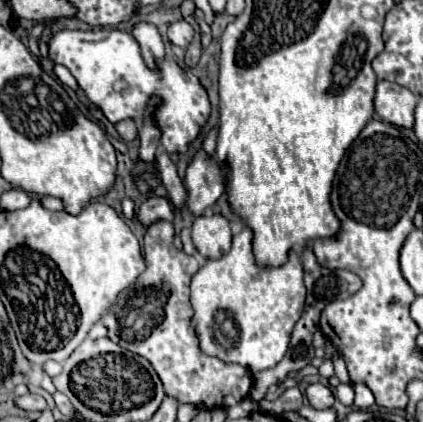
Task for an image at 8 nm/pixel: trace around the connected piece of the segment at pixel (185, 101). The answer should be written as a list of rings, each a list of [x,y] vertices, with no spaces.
[[[118,28],[60,30],[52,33],[48,52],[53,63],[65,65],[71,71],[87,99],[99,107],[111,123],[123,119],[141,121],[143,105],[149,95],[159,95],[163,105],[159,105],[155,115],[161,127],[161,145],[169,153],[185,153],[209,119],[211,103],[201,81],[189,69],[181,69],[173,59],[159,63],[157,71],[147,69],[141,59],[139,43],[131,33]]]

